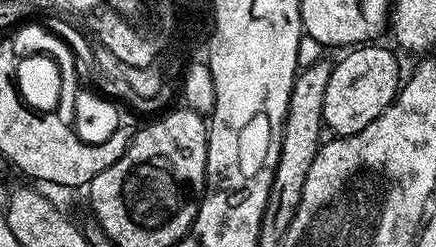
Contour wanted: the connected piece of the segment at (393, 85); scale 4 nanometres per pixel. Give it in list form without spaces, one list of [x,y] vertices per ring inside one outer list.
[[[369,42],[354,47],[333,65],[333,73],[327,81],[327,94],[323,97],[323,118],[325,128],[333,131],[330,133],[334,137],[359,134],[397,99],[403,83],[403,72],[401,76],[401,68],[397,65],[398,53],[392,47],[380,48],[379,45],[377,42]]]

